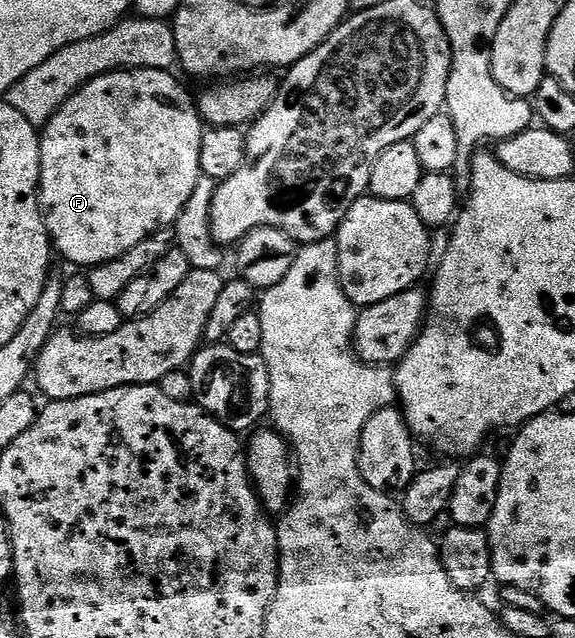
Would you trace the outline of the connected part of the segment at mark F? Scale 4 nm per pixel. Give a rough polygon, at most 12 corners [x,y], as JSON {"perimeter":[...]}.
{"perimeter":[[166,70],[105,73],[40,130],[52,248],[170,228],[203,122]]}

